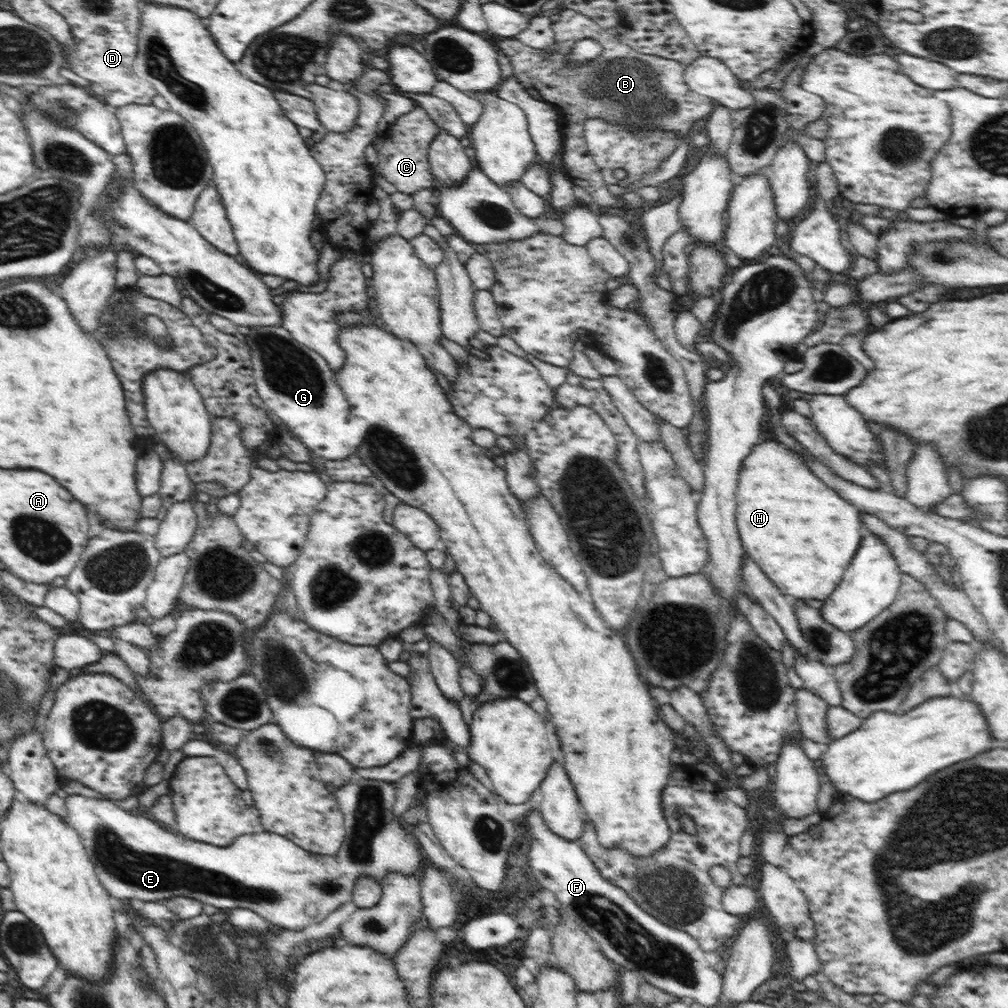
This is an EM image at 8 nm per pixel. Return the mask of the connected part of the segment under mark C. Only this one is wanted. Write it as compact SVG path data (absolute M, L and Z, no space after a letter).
M417 104L414 110L402 115L382 134L384 146L379 150L378 172L392 183L396 190L407 195L421 188L436 188L437 183L428 163L428 151L440 128L430 119L426 110Z

